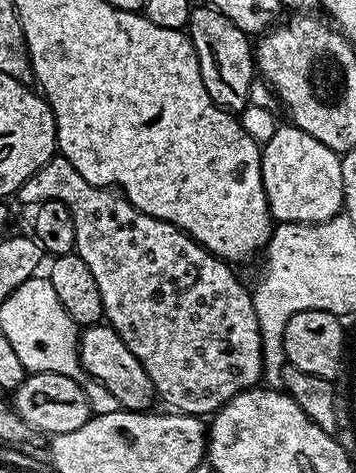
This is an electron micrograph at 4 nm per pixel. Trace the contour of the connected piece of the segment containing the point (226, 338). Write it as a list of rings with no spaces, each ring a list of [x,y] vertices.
[[[61,155],[50,157],[48,163],[44,163],[44,167],[40,167],[40,171],[28,175],[28,179],[24,179],[24,183],[17,191],[16,200],[22,205],[30,205],[29,207],[36,207],[41,201],[59,201],[64,203],[64,207],[68,207],[68,211],[72,211],[72,223],[76,223],[74,247],[78,257],[84,259],[84,263],[88,263],[88,271],[92,271],[92,275],[96,279],[96,287],[100,287],[100,299],[105,320],[120,335],[120,339],[124,339],[128,351],[132,351],[132,355],[136,355],[136,359],[140,359],[140,367],[144,367],[144,371],[148,371],[148,379],[152,379],[155,394],[161,400],[163,397],[170,404],[167,406],[171,410],[195,415],[213,415],[222,406],[228,404],[233,397],[240,395],[245,389],[255,388],[262,381],[262,339],[251,290],[245,289],[238,282],[237,275],[230,270],[233,268],[227,262],[220,257],[215,257],[213,253],[209,253],[206,248],[193,241],[183,229],[178,229],[172,223],[161,221],[152,215],[144,215],[144,211],[140,211],[128,198],[123,197],[121,192],[115,191],[113,188],[88,183],[88,179],[84,179],[84,175],[80,175],[80,171],[76,171],[76,167],[72,167],[72,163],[68,163],[68,159]]]

